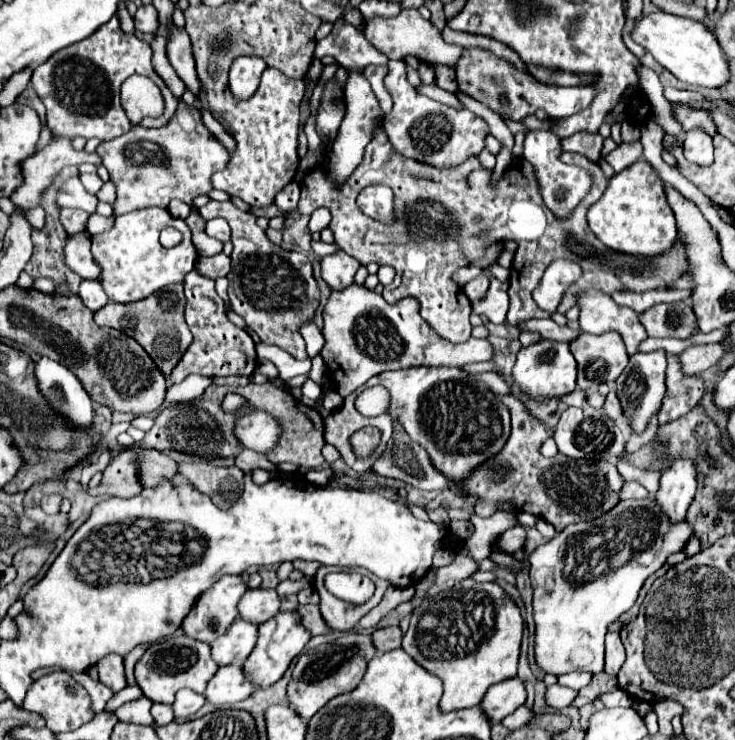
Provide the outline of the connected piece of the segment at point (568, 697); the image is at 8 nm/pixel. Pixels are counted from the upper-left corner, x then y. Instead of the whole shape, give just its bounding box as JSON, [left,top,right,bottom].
[545,684,577,710]

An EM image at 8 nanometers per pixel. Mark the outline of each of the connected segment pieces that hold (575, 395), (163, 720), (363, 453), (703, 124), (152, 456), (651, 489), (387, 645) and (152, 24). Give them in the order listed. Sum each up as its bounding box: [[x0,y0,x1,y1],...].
[[561,391,586,406],[151,704,173,724],[351,427,381,458],[673,104,715,134],[139,450,179,486],[616,460,661,495],[371,626,401,652],[135,6,159,32]]

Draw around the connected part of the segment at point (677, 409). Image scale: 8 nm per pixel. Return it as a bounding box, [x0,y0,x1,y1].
[657,354,703,424]

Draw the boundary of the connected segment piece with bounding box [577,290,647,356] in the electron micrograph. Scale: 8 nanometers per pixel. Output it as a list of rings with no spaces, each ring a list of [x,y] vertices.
[[[583,290],[579,292],[577,306],[581,330],[589,334],[619,330],[629,356],[633,356],[639,342],[647,338],[647,332],[639,322],[639,314],[627,306],[619,306],[609,294],[599,294],[599,290]]]

